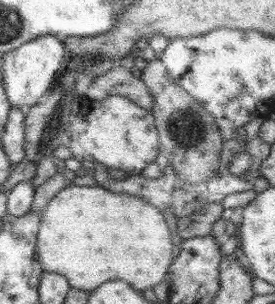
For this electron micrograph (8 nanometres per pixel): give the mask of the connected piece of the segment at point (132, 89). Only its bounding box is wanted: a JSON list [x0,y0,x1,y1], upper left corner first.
[85,65,154,110]

